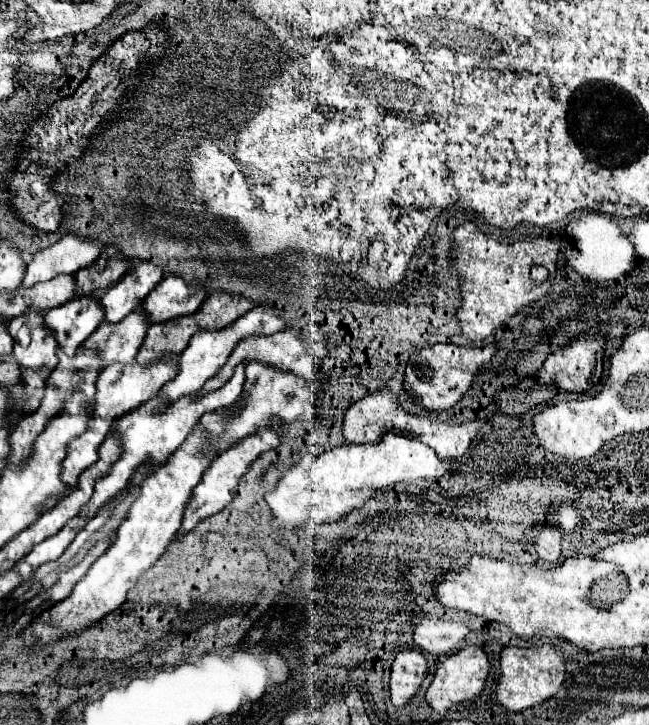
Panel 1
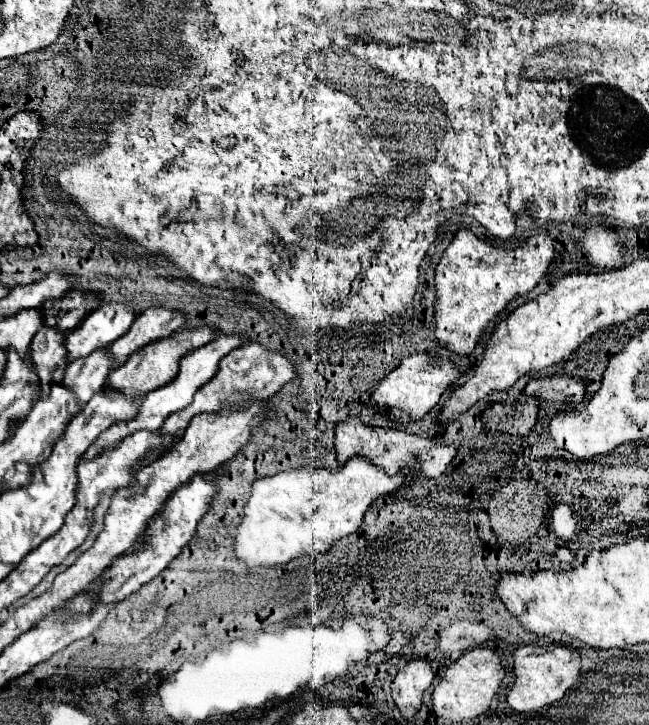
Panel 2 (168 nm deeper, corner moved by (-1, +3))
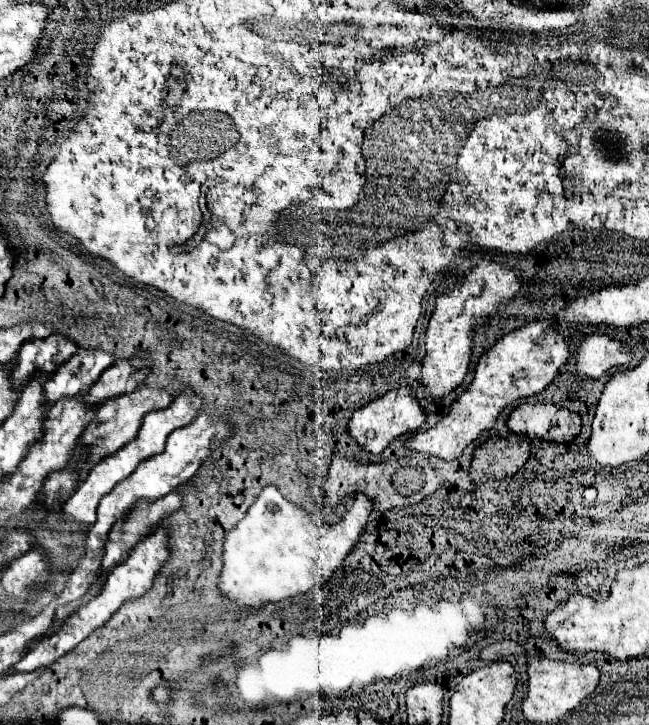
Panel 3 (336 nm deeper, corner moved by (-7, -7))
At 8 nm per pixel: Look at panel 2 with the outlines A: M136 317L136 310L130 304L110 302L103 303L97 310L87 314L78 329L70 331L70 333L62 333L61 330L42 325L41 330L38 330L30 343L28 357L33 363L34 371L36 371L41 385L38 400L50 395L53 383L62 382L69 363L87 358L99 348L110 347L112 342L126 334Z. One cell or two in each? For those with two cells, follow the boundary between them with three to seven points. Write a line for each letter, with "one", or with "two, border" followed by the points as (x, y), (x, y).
A: two, border (67, 333), (64, 339), (64, 347), (65, 360), (68, 363)

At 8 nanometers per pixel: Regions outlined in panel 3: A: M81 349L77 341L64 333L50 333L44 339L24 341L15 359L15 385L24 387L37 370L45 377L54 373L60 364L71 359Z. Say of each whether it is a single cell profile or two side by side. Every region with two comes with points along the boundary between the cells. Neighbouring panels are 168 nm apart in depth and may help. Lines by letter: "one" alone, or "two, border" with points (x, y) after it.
A: one

